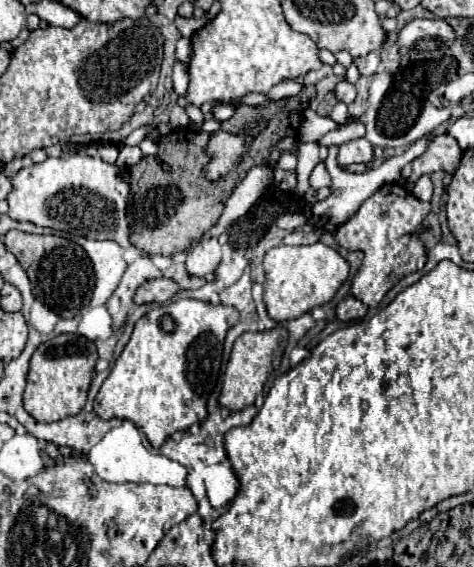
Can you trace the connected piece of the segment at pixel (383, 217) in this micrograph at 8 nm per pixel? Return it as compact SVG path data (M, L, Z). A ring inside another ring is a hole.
M384 185L370 199L362 203L358 213L340 225L334 239L340 247L362 251L364 259L358 269L358 277L352 279L352 295L368 307L378 307L382 297L408 273L420 271L426 265L426 249L416 233L412 233L412 219L424 219L428 215L430 203L418 201L402 185ZM408 211L412 211L408 215Z

